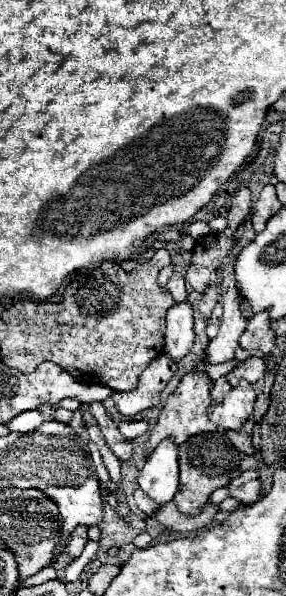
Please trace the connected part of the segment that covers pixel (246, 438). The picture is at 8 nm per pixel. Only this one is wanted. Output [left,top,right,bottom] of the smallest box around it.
[225,419,255,455]

